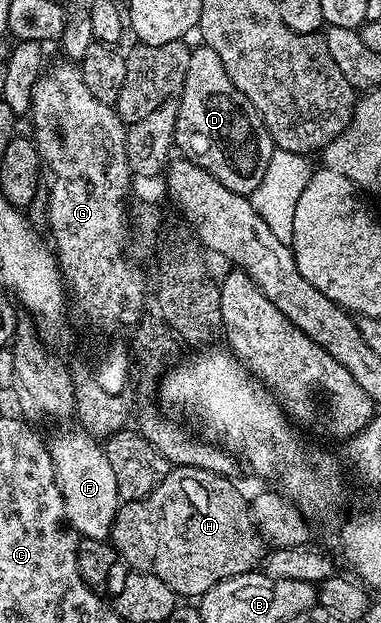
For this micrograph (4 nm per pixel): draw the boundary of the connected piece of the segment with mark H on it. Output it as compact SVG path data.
M195 466L170 467L167 478L163 478L163 482L159 482L159 486L155 486L155 490L151 490L151 494L147 494L141 500L124 501L118 507L117 517L111 529L111 543L117 549L118 557L124 563L126 560L129 563L128 567L132 571L142 572L143 574L155 574L155 578L167 582L167 586L171 586L171 590L181 598L200 598L207 590L211 590L211 586L215 586L219 582L223 582L232 576L238 576L244 572L254 571L263 560L263 551L261 552L263 539L253 523L253 517L250 515L250 505L247 503L246 497L241 497L240 490L231 481L233 480L228 475L213 473L211 470L199 469Z

